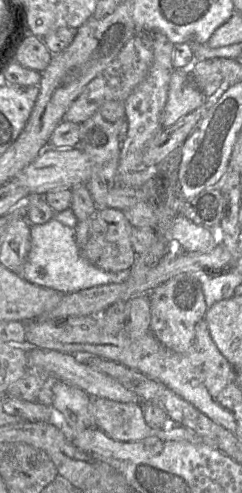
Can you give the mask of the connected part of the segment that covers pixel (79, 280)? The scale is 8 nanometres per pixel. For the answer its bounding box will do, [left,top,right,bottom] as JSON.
[21,218,130,294]

